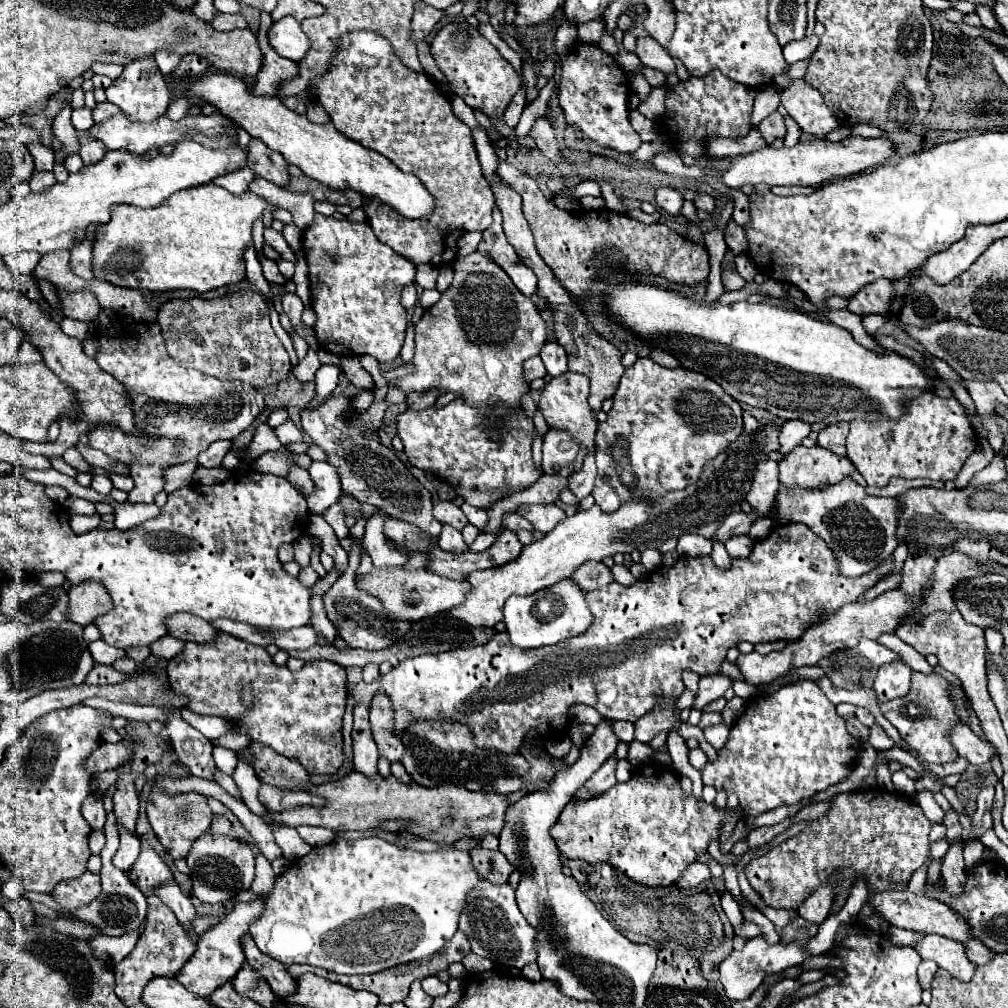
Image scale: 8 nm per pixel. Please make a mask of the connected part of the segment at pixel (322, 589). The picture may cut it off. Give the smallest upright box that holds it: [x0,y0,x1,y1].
[311,567,340,596]

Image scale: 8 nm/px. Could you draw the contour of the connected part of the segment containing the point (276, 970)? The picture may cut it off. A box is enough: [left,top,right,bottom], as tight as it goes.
[242,933,296,997]

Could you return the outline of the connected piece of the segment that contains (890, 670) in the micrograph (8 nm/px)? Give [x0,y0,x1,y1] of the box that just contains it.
[874,663,912,701]

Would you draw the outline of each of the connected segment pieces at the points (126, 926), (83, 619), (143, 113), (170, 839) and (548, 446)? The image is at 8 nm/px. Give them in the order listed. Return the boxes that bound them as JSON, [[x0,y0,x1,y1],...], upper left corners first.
[[70,812,148,935],[68,581,112,627],[106,57,170,121],[148,787,214,859],[542,429,580,477]]

